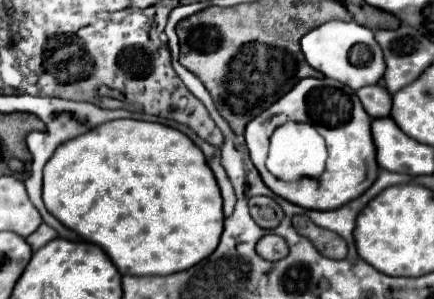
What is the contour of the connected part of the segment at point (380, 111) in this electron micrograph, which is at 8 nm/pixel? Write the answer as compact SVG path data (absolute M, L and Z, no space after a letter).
M367 85L357 91L357 97L361 99L365 111L377 119L377 117L387 117L391 113L391 95L385 87L381 85Z

